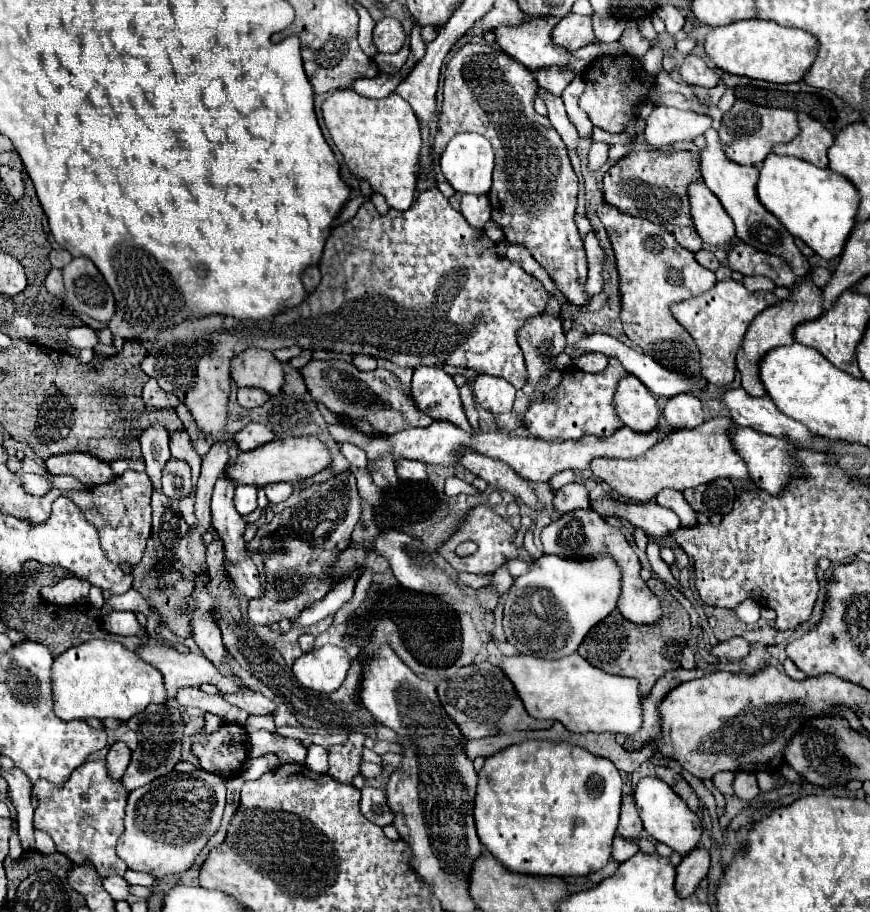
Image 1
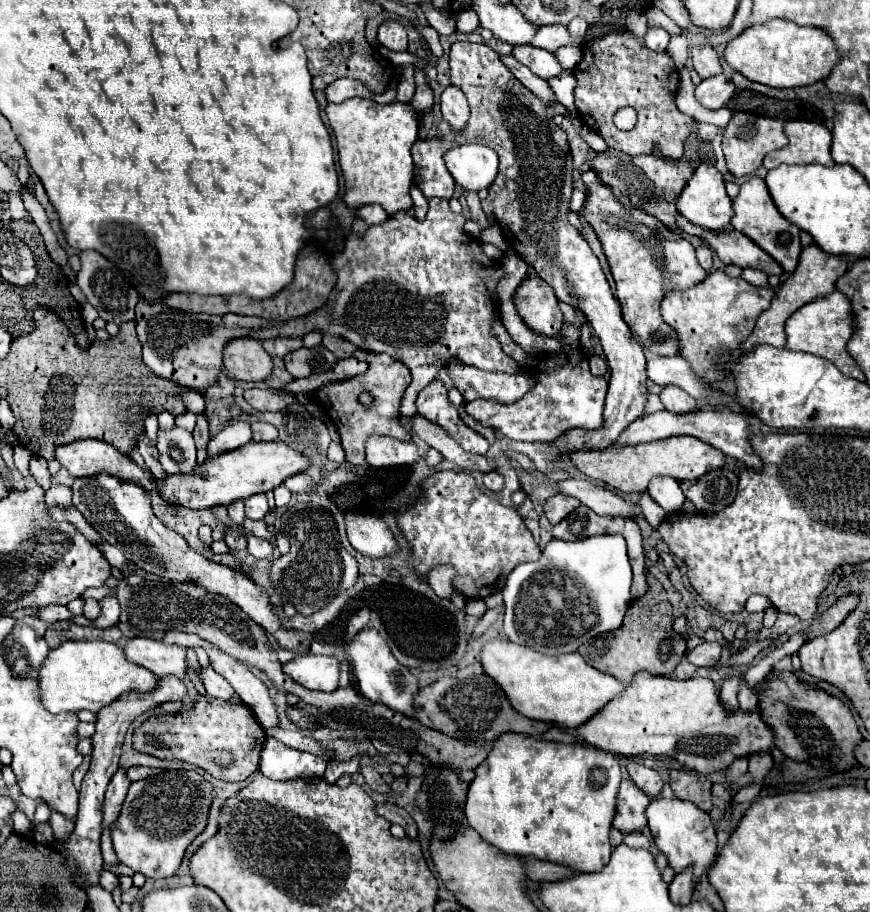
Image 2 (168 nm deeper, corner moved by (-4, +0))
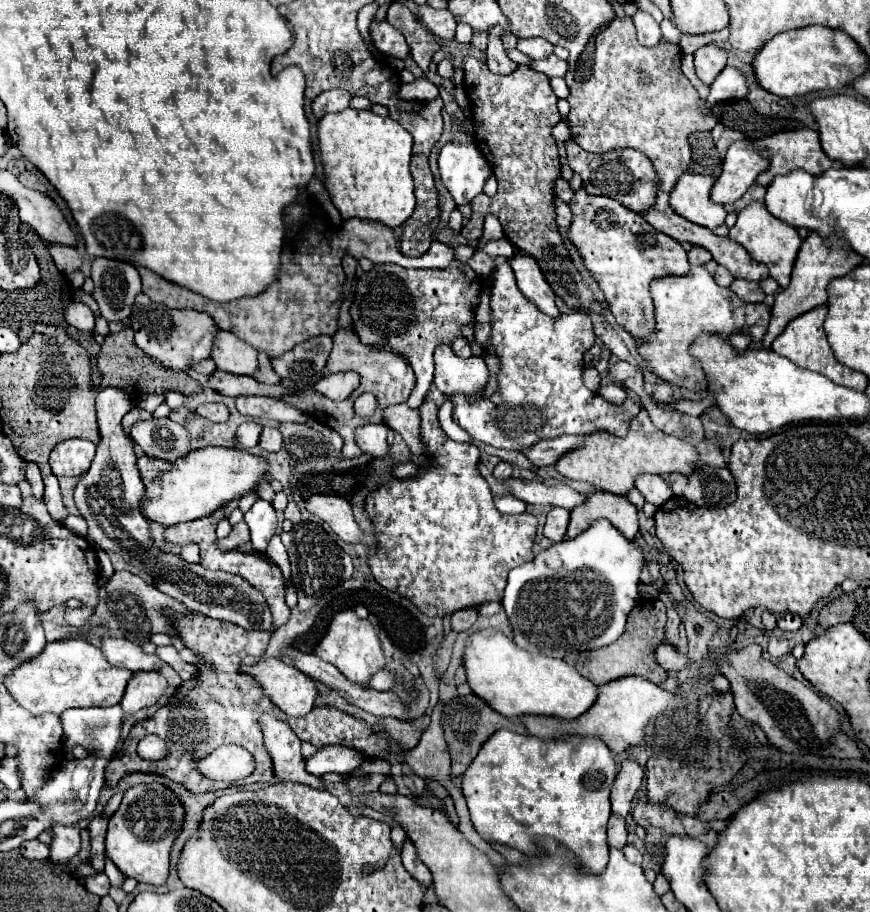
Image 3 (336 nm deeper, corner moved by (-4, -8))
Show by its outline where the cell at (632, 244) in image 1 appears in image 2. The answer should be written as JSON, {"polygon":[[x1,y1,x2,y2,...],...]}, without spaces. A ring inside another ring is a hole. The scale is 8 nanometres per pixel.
{"polygon":[[592,170,584,172,582,180,588,186,584,218,592,224,602,242,616,282,616,298,622,308,622,318,646,350,658,356,680,356,678,334,670,324,662,320,660,302,664,298,664,292,690,290,704,282,708,276,708,272,698,264,694,246,682,234,664,228,664,224,660,224,660,220,654,216,624,206,612,190,598,182]]}

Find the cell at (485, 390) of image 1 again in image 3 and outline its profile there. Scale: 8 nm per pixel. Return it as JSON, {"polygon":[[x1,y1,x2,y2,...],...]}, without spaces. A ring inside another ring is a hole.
{"polygon":[[438,346,434,352,434,384,442,394,472,394,488,384,488,368,482,356,458,358,450,346]]}

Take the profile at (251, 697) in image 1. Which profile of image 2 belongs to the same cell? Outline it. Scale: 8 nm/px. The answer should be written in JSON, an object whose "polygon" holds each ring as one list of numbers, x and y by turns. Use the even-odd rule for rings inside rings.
{"polygon":[[210,666,206,670,200,670,200,678,204,682,204,688,206,692,212,696,212,698,222,698,222,700,232,700,232,698,238,698,234,688,228,684,226,678,222,678,220,674,216,674]]}

